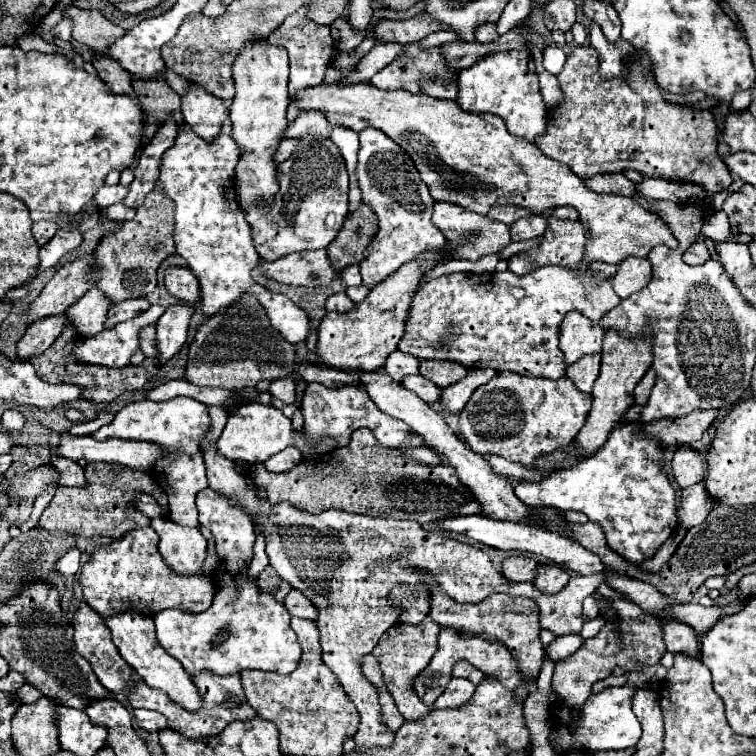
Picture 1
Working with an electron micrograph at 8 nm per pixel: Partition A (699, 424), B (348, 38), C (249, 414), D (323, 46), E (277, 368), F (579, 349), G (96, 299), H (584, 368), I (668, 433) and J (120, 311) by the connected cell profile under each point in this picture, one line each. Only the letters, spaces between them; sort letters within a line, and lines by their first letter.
A I
B
C
D
E
F
G
H
J

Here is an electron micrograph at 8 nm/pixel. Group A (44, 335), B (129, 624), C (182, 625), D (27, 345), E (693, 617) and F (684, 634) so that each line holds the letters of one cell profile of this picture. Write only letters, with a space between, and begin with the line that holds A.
A D
B
C
E
F

